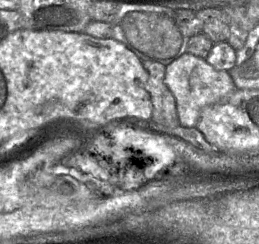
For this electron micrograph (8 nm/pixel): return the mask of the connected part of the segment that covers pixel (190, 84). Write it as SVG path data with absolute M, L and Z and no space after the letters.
M187 52L166 66L165 84L175 97L180 125L186 128L196 127L205 107L227 101L237 90L228 71L216 70L205 59Z

